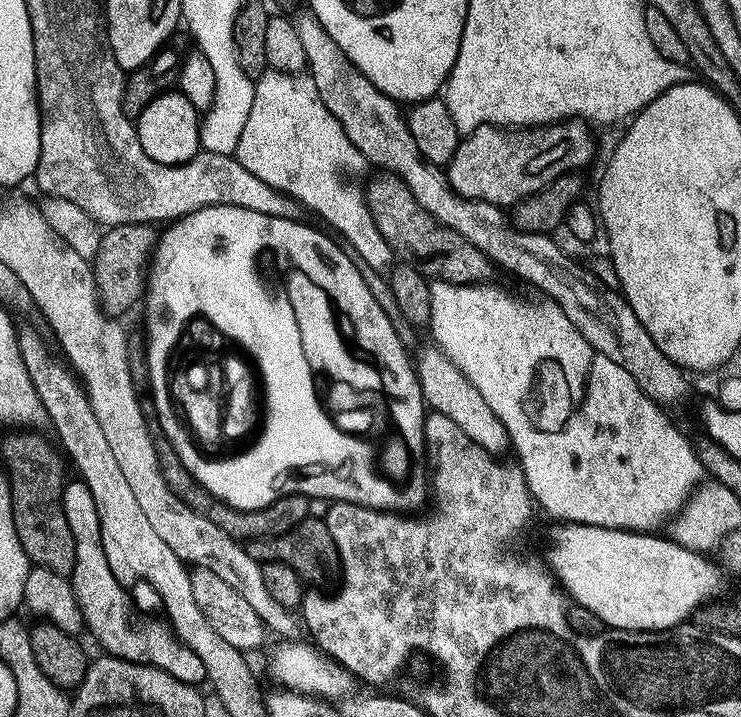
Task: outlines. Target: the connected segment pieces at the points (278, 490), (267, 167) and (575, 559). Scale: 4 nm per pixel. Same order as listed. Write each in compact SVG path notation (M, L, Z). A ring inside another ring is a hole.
M210 206L197 212L191 212L167 225L165 232L159 233L156 250L150 257L146 295L142 300L142 309L148 315L148 344L146 343L146 359L148 362L147 383L160 387L160 396L164 401L160 408L164 413L158 416L164 425L164 435L171 438L176 453L182 458L186 470L194 474L194 478L212 496L224 500L232 508L238 510L262 510L283 496L307 496L313 501L328 500L337 504L357 504L363 508L373 508L379 512L397 514L416 514L421 511L424 499L430 496L430 476L426 471L426 449L424 447L424 418L426 405L417 376L417 365L413 357L408 357L405 341L394 330L390 318L386 318L386 310L378 306L370 286L364 280L361 265L346 251L343 243L331 240L324 232L311 228L308 224L300 224L299 219L287 220L274 218L270 214L258 214L258 210L242 210L238 206ZM214 364L215 366L264 366L266 380L254 380L254 404L270 406L269 424L266 426L244 426L244 430L236 432L234 424L222 410L212 412L214 401ZM332 392L344 392L344 396L362 396L368 394L372 402L352 404L338 402L340 398L332 398ZM402 426L408 435L408 444L412 444L412 452L416 452L416 460L408 460L408 452L400 448L400 460L392 460L392 490L380 482L370 470L370 450L366 452L368 442L392 442L392 428Z
M271 70L261 73L254 83L254 106L250 106L250 118L246 118L246 127L242 130L242 138L235 150L236 160L242 162L246 170L250 170L250 174L262 178L262 182L293 196L296 203L307 211L309 208L310 211L317 212L342 236L340 238L343 243L359 257L365 269L383 273L384 268L390 267L392 260L394 261L394 253L386 238L382 238L382 230L378 230L370 214L363 191L359 187L356 189L348 181L348 172L356 172L360 168L360 151L350 142L350 138L346 138L346 130L342 130L338 118L334 118L334 114L326 110L326 102L322 102L318 86L314 86L311 76L307 74Z
M564 522L559 526L556 526L556 529L548 536L548 540L552 545L548 548L548 560L546 559L546 564L552 575L559 581L561 589L563 589L573 601L576 599L586 611L593 612L593 614L604 623L604 626L607 626L609 629L628 629L634 632L671 629L681 622L687 621L689 619L688 615L690 615L692 611L693 615L693 613L695 613L705 602L719 597L716 595L720 592L721 569L715 564L716 569L715 566L708 561L708 558L705 558L701 553L692 552L689 548L682 547L682 545L677 544L676 541L671 538L665 538L665 540L663 540L662 537L656 535L660 534L630 532L622 528L603 528L602 526L569 524Z

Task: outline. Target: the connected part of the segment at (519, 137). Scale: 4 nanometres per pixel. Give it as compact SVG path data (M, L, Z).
M575 118L535 126L476 128L461 139L458 150L454 150L454 158L450 158L450 162L446 165L446 175L452 190L462 198L499 204L501 208L508 210L522 198L542 190L558 177L584 170L580 168L586 167L596 156L596 140L592 137L591 131L593 132L593 129L585 121Z

